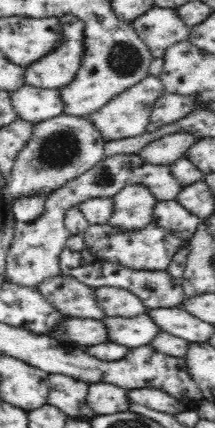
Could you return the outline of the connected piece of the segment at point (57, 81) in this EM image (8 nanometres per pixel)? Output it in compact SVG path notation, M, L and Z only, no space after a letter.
M73 16L59 18L59 41L55 49L25 66L23 83L43 89L65 87L73 81L83 58L83 22Z

